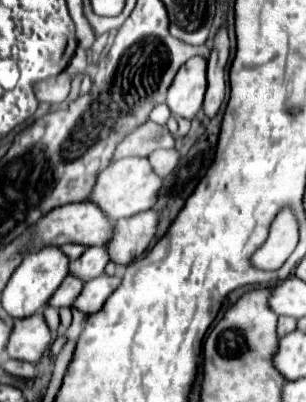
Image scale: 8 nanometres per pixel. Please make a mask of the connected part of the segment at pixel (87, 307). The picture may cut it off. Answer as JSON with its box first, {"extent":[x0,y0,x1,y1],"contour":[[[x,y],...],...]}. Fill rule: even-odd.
{"extent":[72,274,120,316],"contour":[[[106,274],[98,276],[98,278],[90,280],[90,282],[86,282],[84,288],[82,288],[82,292],[74,300],[72,308],[76,308],[78,312],[82,312],[86,316],[98,312],[104,306],[106,298],[118,288],[118,284],[120,284],[118,276],[106,276]]]}

